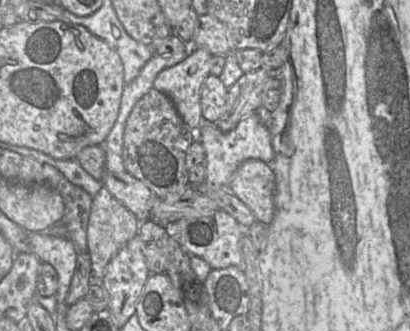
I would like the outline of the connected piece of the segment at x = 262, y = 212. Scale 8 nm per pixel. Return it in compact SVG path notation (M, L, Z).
M258 159L243 162L229 183L229 190L245 203L252 210L256 219L264 225L271 225L276 215L276 188L276 175L270 164Z

